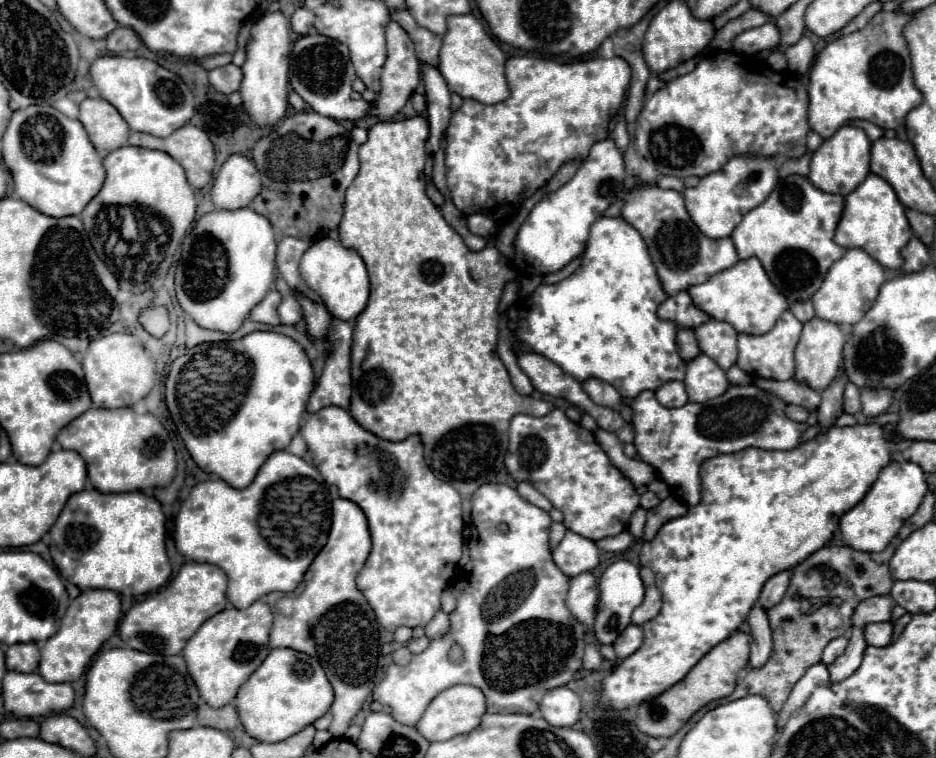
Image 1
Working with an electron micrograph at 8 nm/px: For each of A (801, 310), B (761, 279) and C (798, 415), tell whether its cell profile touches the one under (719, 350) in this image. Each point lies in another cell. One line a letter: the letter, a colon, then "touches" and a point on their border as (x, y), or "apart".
A: apart
B: touches (725, 321)
C: apart

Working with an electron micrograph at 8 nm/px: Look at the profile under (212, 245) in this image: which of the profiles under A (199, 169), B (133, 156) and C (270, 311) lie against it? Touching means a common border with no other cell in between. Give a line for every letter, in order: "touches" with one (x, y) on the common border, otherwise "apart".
A: apart
B: touches (185, 234)
C: touches (259, 301)

